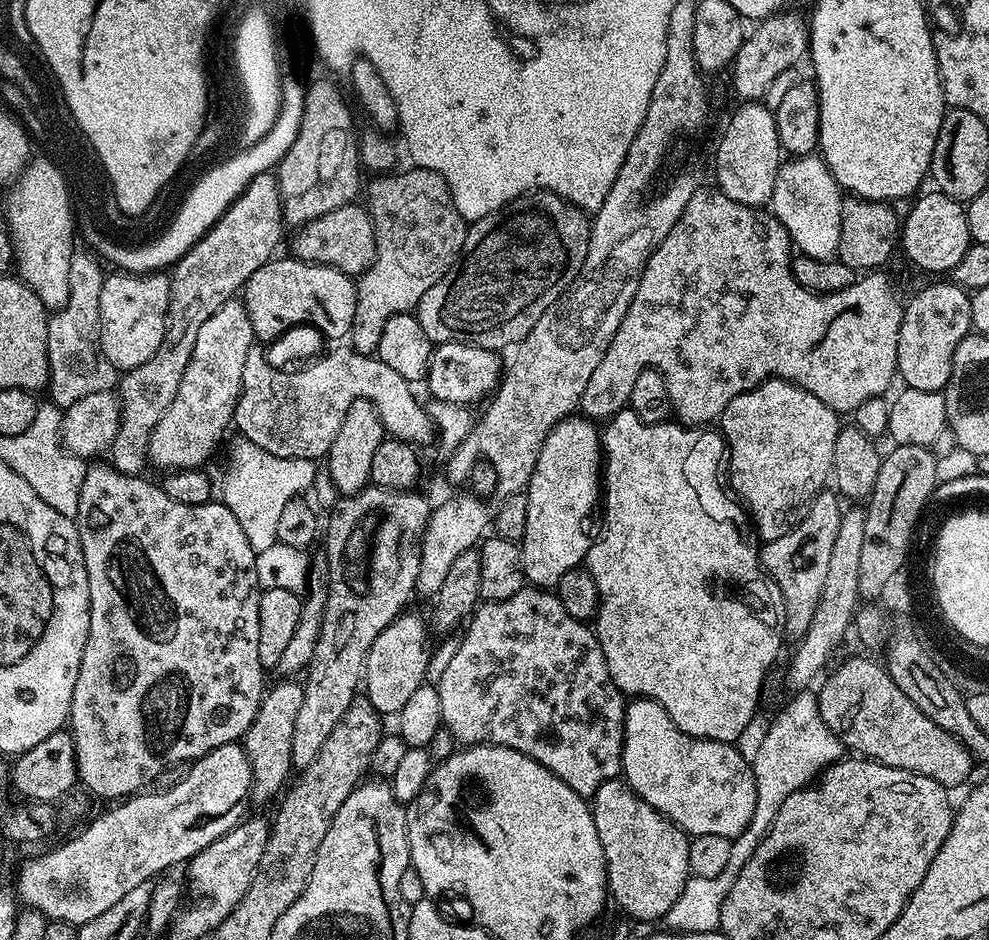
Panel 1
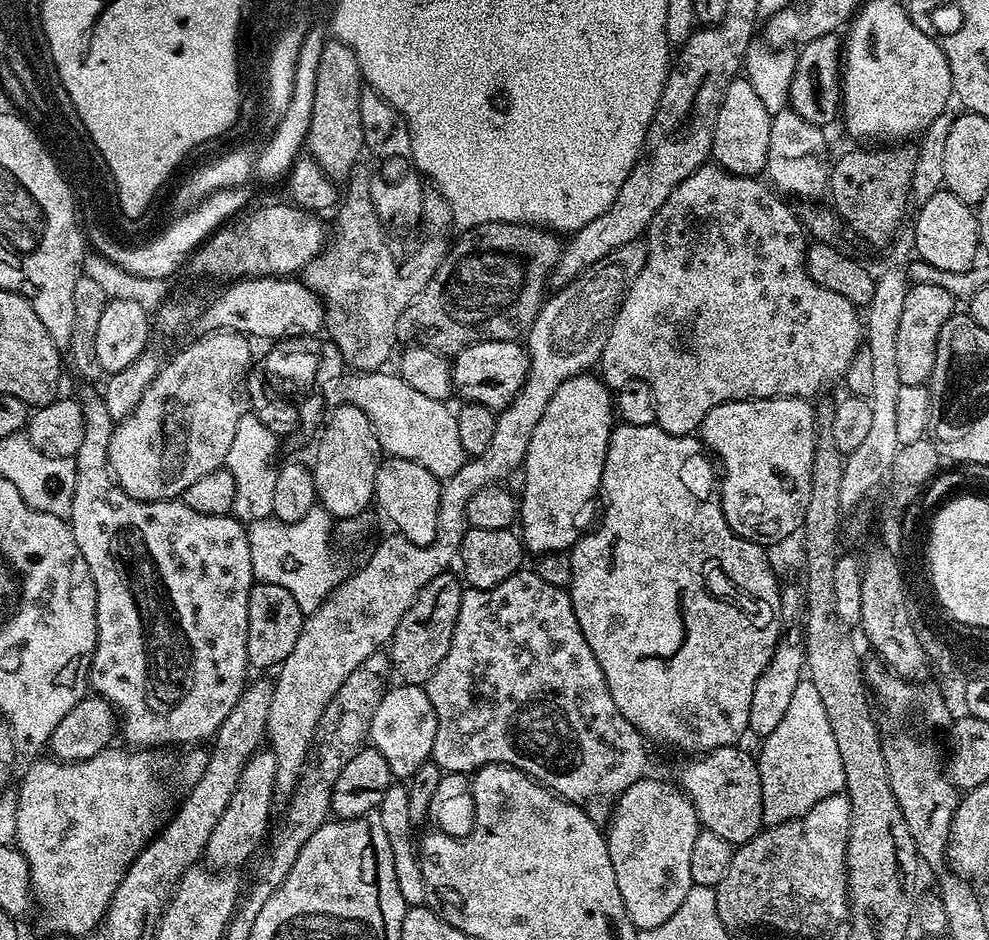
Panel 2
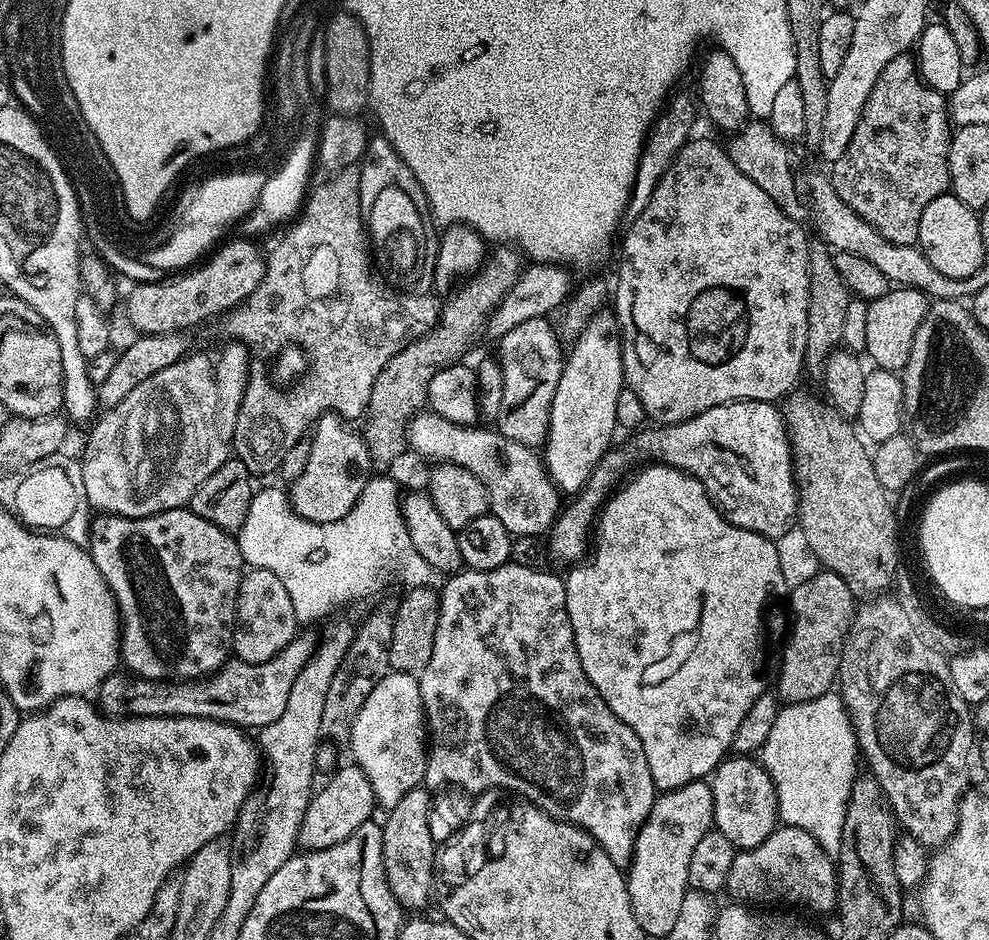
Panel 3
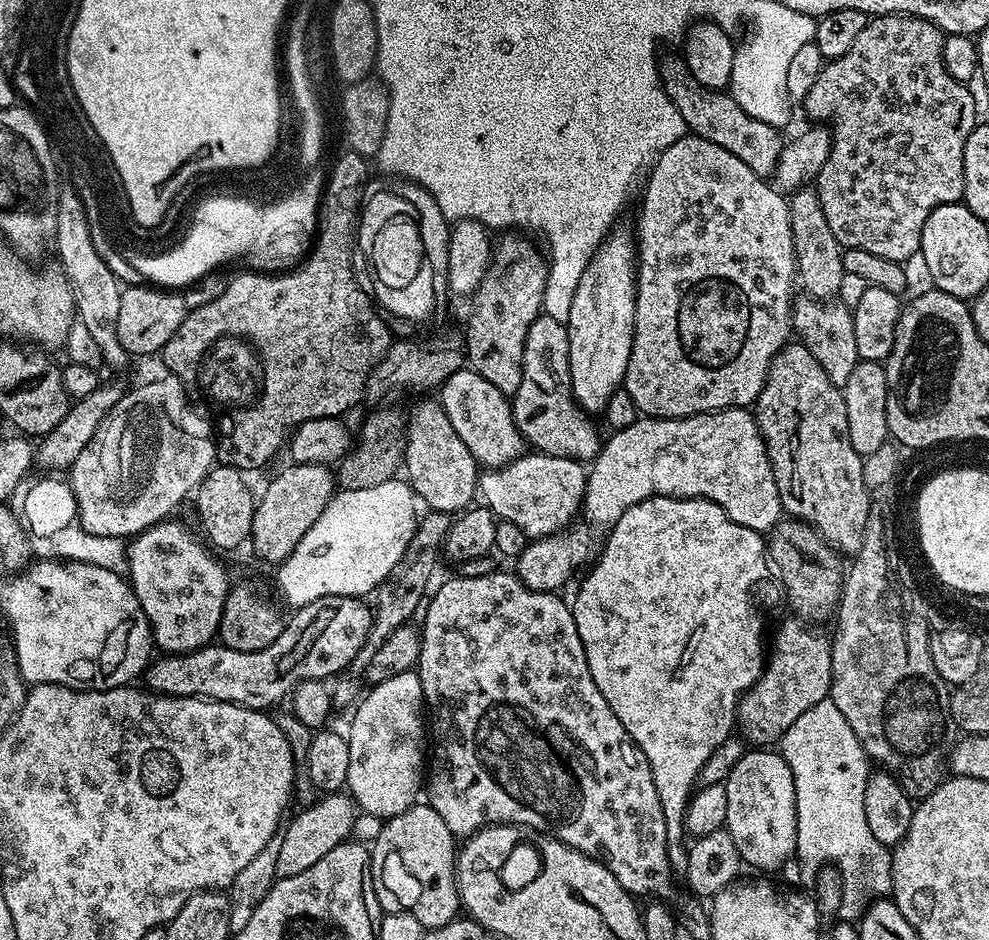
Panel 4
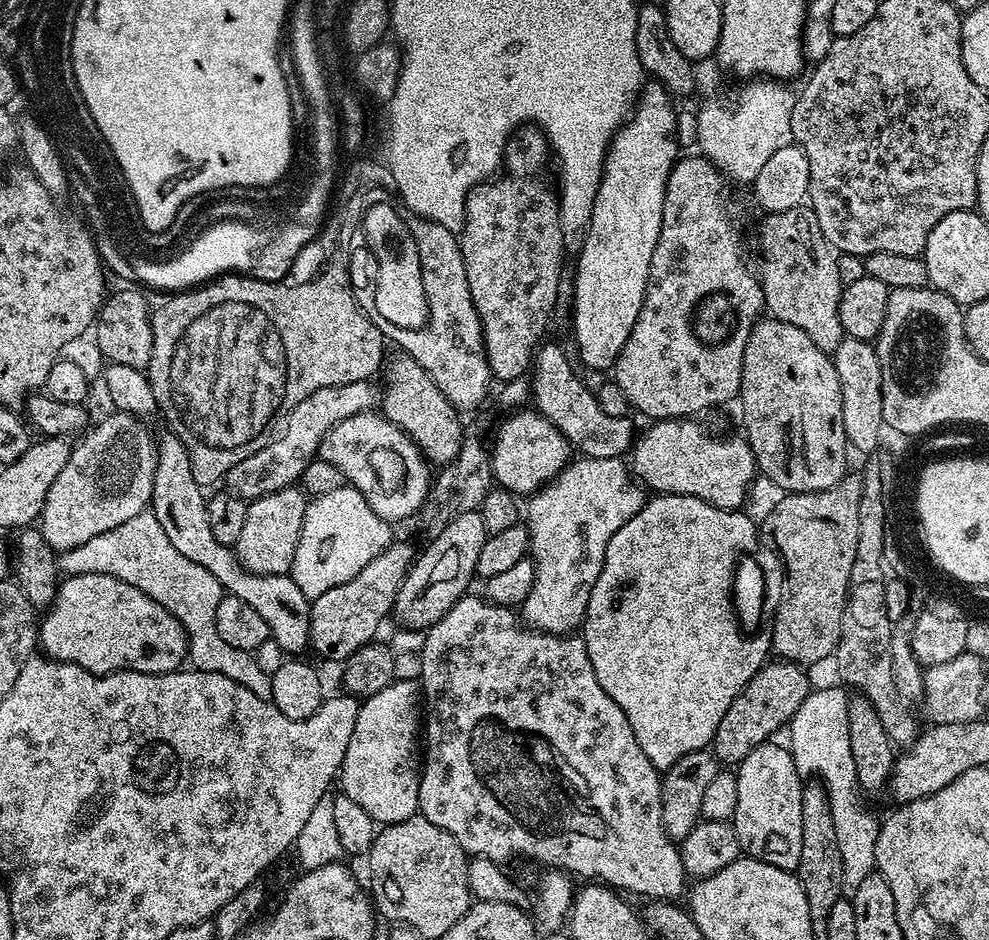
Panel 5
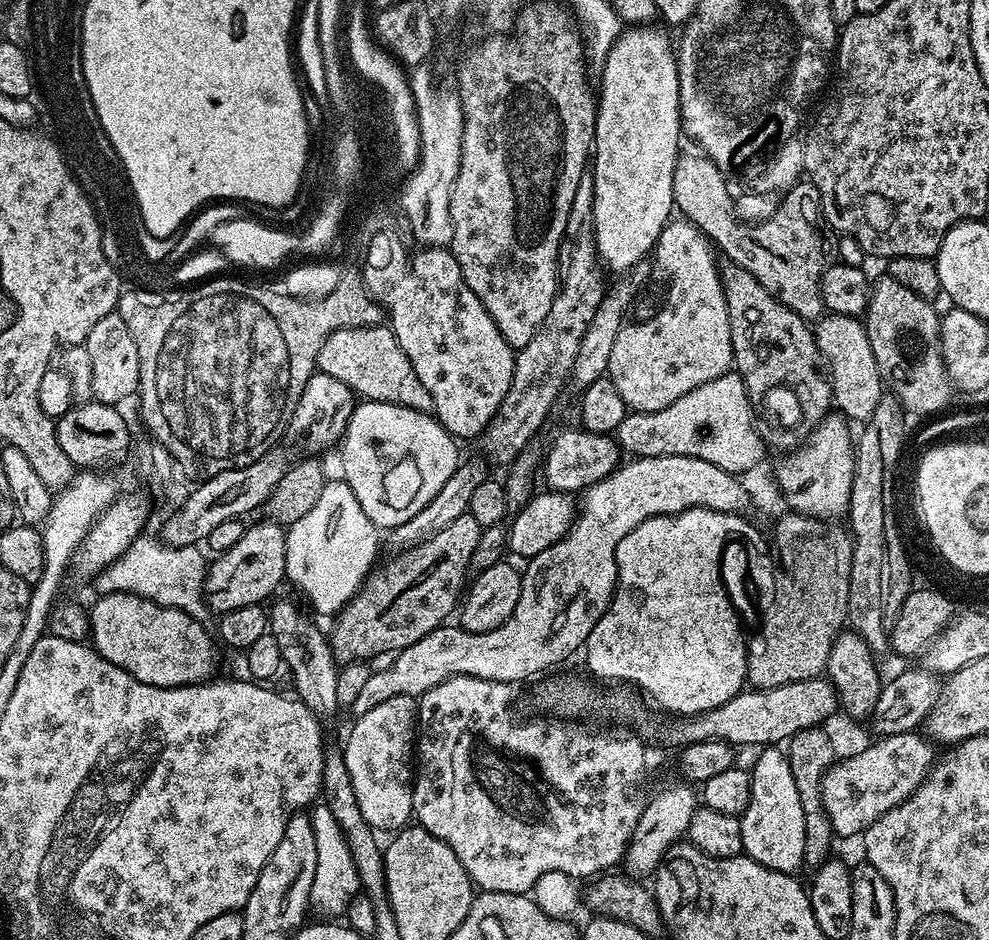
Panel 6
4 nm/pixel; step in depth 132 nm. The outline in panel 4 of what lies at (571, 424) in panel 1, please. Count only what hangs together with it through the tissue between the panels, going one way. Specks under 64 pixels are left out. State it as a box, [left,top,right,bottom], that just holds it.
[566,226,635,414]

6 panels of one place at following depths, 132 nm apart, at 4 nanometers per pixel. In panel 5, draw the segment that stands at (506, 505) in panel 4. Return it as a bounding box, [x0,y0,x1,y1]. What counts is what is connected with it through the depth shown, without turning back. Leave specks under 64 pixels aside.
[522,456,646,636]

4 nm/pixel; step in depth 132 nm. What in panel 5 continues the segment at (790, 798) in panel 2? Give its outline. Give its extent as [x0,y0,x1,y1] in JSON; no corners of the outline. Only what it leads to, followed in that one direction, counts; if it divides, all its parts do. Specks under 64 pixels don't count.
[786,686,881,898]

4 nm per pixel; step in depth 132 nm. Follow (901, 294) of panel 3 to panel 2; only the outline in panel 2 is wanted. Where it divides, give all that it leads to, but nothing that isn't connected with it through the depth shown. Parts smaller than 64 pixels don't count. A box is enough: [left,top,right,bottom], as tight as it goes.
[898,284,954,385]

